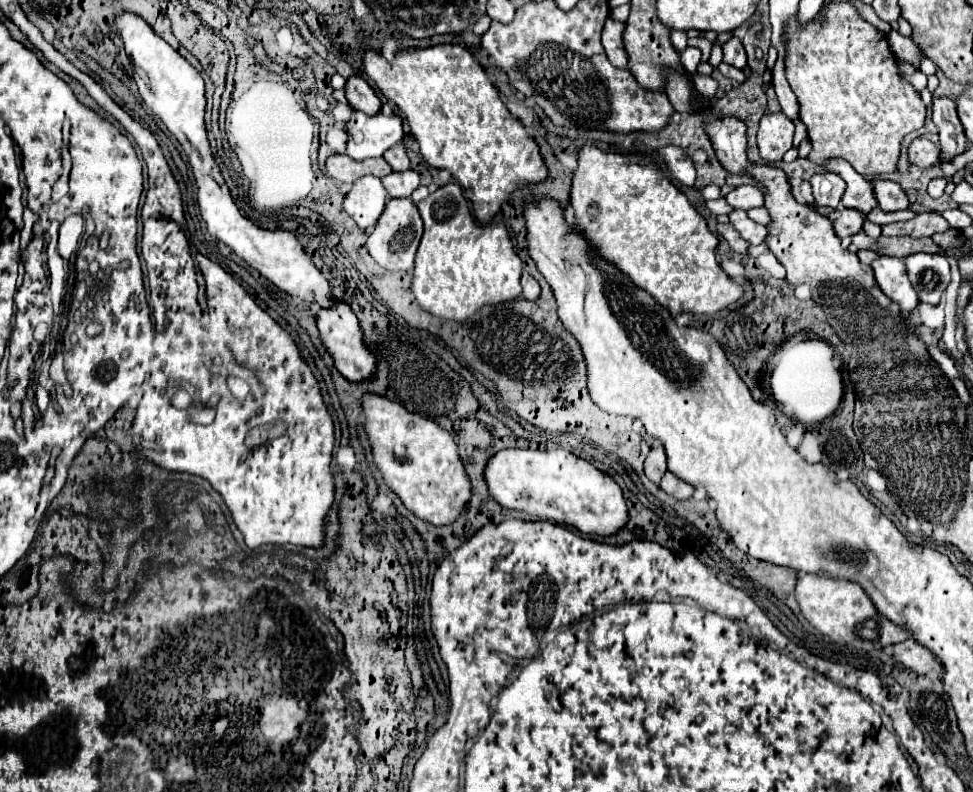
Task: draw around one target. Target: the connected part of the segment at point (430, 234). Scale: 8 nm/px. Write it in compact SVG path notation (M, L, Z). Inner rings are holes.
M450 182L418 204L424 220L424 236L420 240L412 292L416 302L440 320L466 322L484 306L496 306L522 294L520 276L522 260L514 252L514 244L502 224L478 226L458 184Z

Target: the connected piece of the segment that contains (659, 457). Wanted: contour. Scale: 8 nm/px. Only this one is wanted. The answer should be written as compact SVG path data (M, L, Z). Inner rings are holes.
M652 448L646 462L644 462L644 472L646 476L658 484L662 480L662 476L666 474L666 454L664 454L664 448Z

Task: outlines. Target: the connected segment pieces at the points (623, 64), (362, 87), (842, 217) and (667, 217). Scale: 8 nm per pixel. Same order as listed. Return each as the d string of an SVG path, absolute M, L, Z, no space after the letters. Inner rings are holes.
M606 18L604 28L602 28L602 46L608 54L608 60L618 68L628 68L628 58L622 46L624 30L626 30L626 24L614 18Z
M354 74L346 80L346 100L350 102L350 106L354 110L360 110L368 116L376 116L380 112L380 98L376 96L376 92L368 86L368 82Z
M834 210L828 214L828 218L834 224L834 230L838 234L838 238L850 238L858 232L862 232L862 224L864 224L864 216L858 210Z
M584 146L578 152L578 168L572 180L574 228L598 248L608 264L626 274L638 288L646 290L660 306L666 306L676 318L682 312L712 316L744 296L740 284L732 282L716 262L718 236L706 226L706 220L692 208L688 198L670 182L664 168L638 162L636 158L602 152L596 146Z

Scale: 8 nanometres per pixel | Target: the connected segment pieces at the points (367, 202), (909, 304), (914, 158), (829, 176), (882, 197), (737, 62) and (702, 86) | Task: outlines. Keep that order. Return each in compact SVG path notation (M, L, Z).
M362 176L354 182L352 190L344 198L344 210L354 222L366 230L372 228L386 204L386 190L376 176Z
M880 256L878 260L872 262L874 276L882 292L900 306L902 312L910 312L918 304L918 296L906 276L904 262L900 258L890 258L890 256Z
M914 138L908 146L908 160L920 168L928 168L940 162L938 146L926 138Z
M834 172L814 174L808 182L814 190L814 200L818 206L830 206L830 208L840 206L840 198L846 190L846 182L838 174Z
M872 180L872 190L874 190L874 196L878 200L878 206L884 212L904 210L910 206L906 192L894 180Z
M730 38L726 44L722 44L724 50L724 62L732 64L736 68L744 68L746 66L746 52L742 48L742 42L738 38Z
M698 73L698 75L692 75L694 84L697 90L700 90L702 94L706 94L708 98L714 98L718 89L718 83L712 78L712 76L706 76Z

